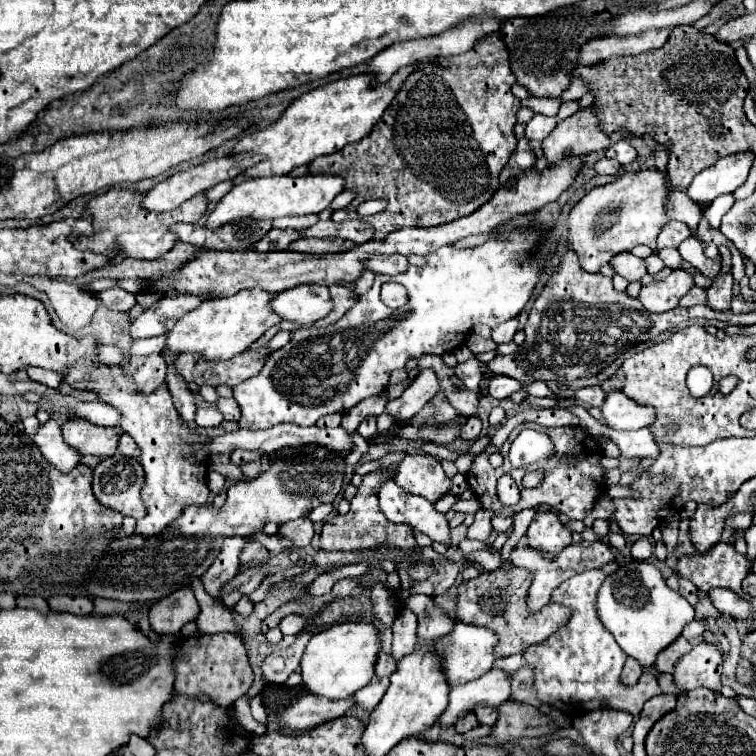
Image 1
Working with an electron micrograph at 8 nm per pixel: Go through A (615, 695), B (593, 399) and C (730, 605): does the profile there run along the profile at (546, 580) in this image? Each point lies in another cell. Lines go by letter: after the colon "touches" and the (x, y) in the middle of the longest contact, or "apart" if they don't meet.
A: touches (569, 578)
B: apart
C: apart

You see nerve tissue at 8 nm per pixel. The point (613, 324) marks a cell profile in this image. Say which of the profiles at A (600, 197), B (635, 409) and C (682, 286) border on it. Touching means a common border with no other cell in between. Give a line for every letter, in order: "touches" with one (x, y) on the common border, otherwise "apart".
A: touches (580, 263)
B: apart
C: touches (654, 312)

